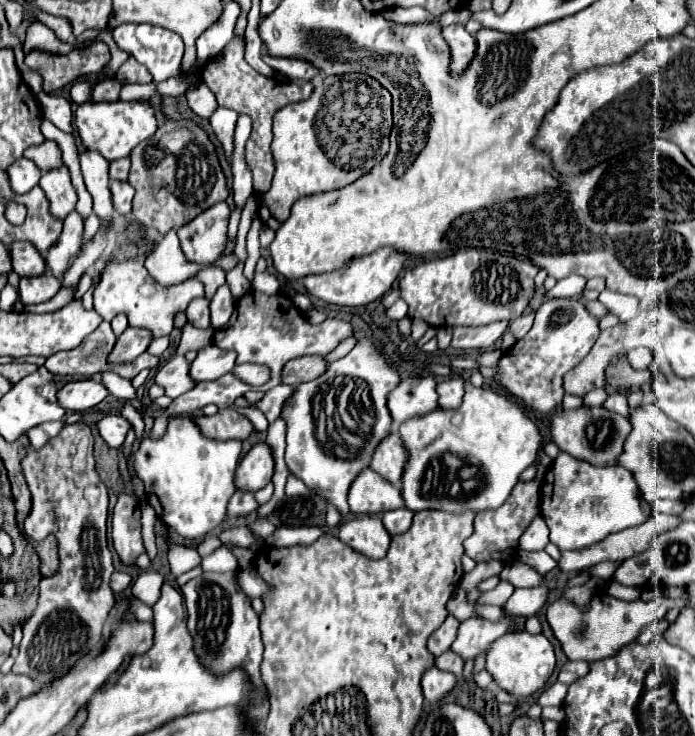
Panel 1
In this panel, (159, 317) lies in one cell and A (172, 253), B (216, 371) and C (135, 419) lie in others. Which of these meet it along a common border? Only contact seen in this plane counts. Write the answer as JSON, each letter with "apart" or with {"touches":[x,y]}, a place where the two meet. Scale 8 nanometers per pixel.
{"A":{"touches":[158,282]},"B":"apart","C":"apart"}

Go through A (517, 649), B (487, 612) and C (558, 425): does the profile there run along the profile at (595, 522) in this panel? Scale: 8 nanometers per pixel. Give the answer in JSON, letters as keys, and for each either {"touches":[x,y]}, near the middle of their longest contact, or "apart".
{"A":"apart","B":"apart","C":{"touches":[586,460]}}

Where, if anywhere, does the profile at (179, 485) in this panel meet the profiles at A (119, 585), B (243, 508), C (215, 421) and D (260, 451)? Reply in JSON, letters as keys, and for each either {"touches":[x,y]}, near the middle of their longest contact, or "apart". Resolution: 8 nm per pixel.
{"A":"apart","B":{"touches":[227,504]},"C":{"touches":[210,437]},"D":{"touches":[233,476]}}

